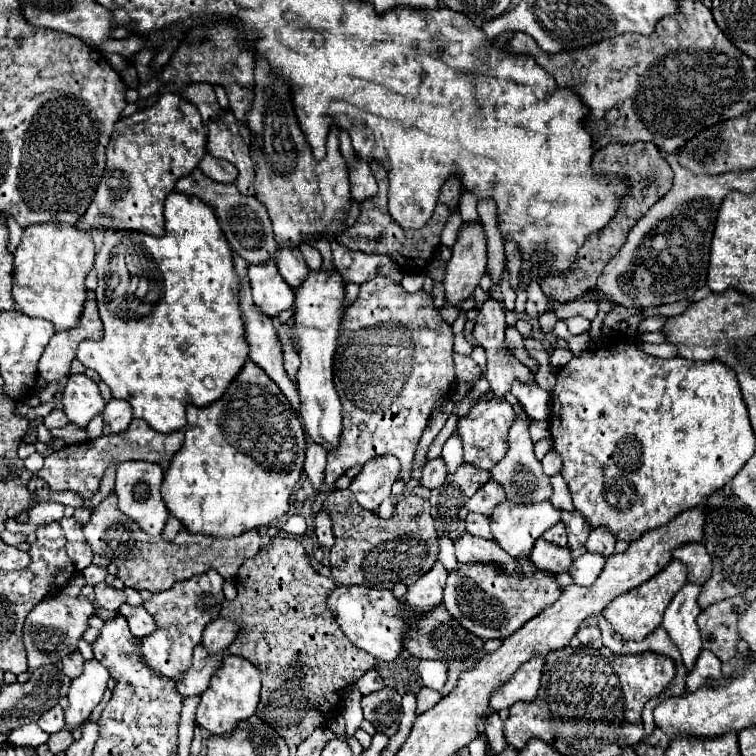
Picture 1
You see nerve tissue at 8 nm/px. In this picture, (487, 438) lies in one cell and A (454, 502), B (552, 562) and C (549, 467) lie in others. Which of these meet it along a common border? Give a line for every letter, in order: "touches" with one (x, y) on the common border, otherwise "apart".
A: touches (476, 467)
B: apart
C: apart

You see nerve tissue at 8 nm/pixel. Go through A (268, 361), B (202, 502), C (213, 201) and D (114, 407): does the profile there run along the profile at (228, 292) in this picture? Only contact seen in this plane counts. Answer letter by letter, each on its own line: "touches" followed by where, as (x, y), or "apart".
A: touches (240, 305)
B: touches (215, 400)
C: touches (214, 214)
D: touches (128, 404)

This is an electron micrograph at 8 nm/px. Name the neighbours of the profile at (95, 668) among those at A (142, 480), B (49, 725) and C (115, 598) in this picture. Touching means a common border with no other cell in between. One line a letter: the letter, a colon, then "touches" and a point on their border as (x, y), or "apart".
A: apart
B: touches (64, 719)
C: apart

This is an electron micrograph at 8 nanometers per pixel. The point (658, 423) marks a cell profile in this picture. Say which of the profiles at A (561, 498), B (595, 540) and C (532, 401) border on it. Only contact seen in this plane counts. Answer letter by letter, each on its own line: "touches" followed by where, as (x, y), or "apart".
A: touches (568, 490)
B: touches (606, 530)
C: touches (551, 405)

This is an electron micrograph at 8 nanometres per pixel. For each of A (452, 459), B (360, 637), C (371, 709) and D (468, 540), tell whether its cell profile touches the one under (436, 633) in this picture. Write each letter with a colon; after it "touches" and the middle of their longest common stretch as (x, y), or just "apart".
A: apart
B: touches (405, 638)
C: apart
D: apart

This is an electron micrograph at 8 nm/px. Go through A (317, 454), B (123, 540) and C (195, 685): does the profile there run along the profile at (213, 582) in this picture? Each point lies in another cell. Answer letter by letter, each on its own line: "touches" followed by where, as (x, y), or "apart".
A: apart
B: touches (190, 578)
C: touches (191, 662)

